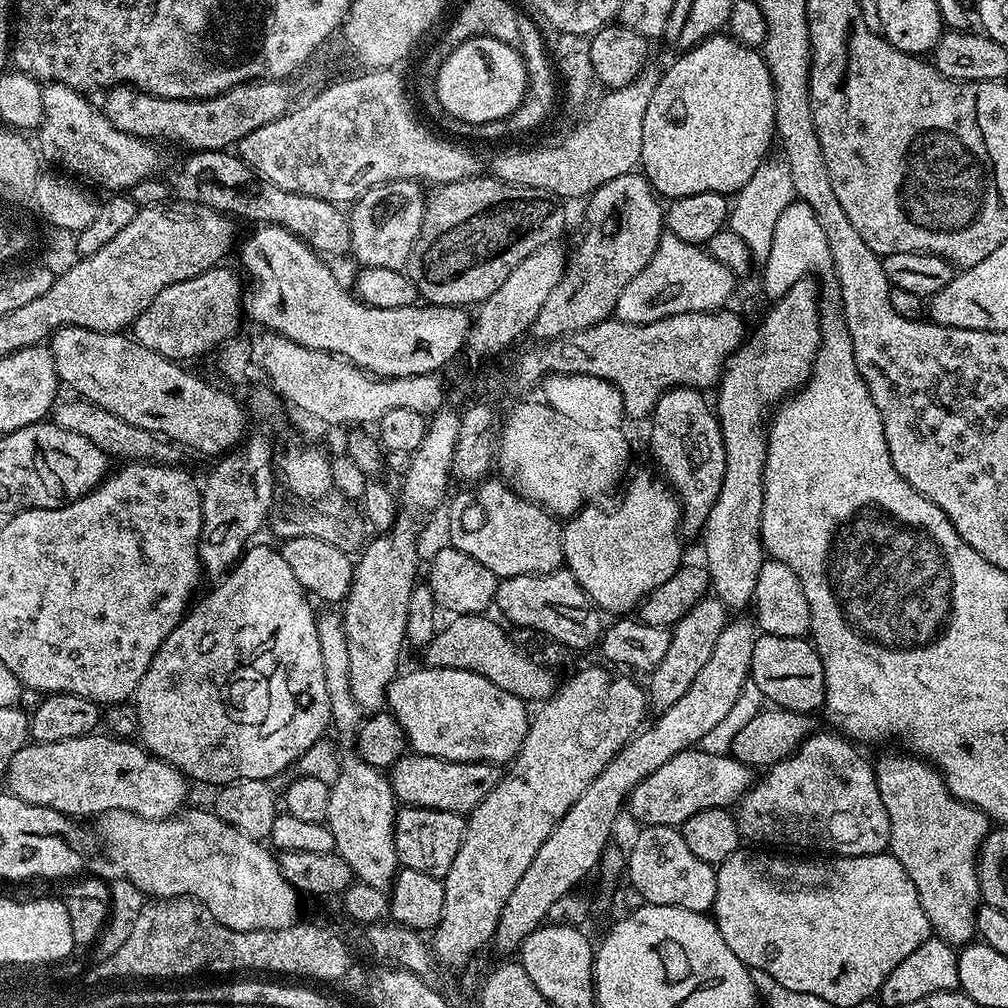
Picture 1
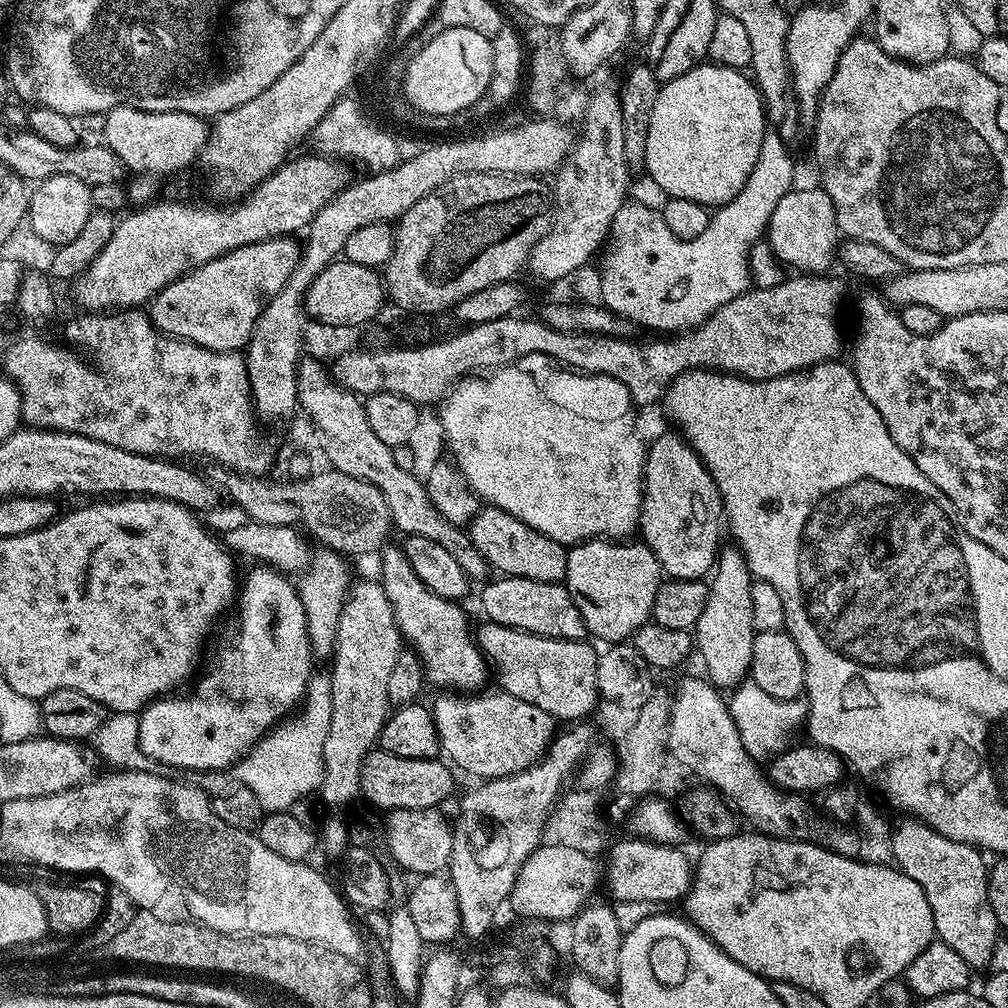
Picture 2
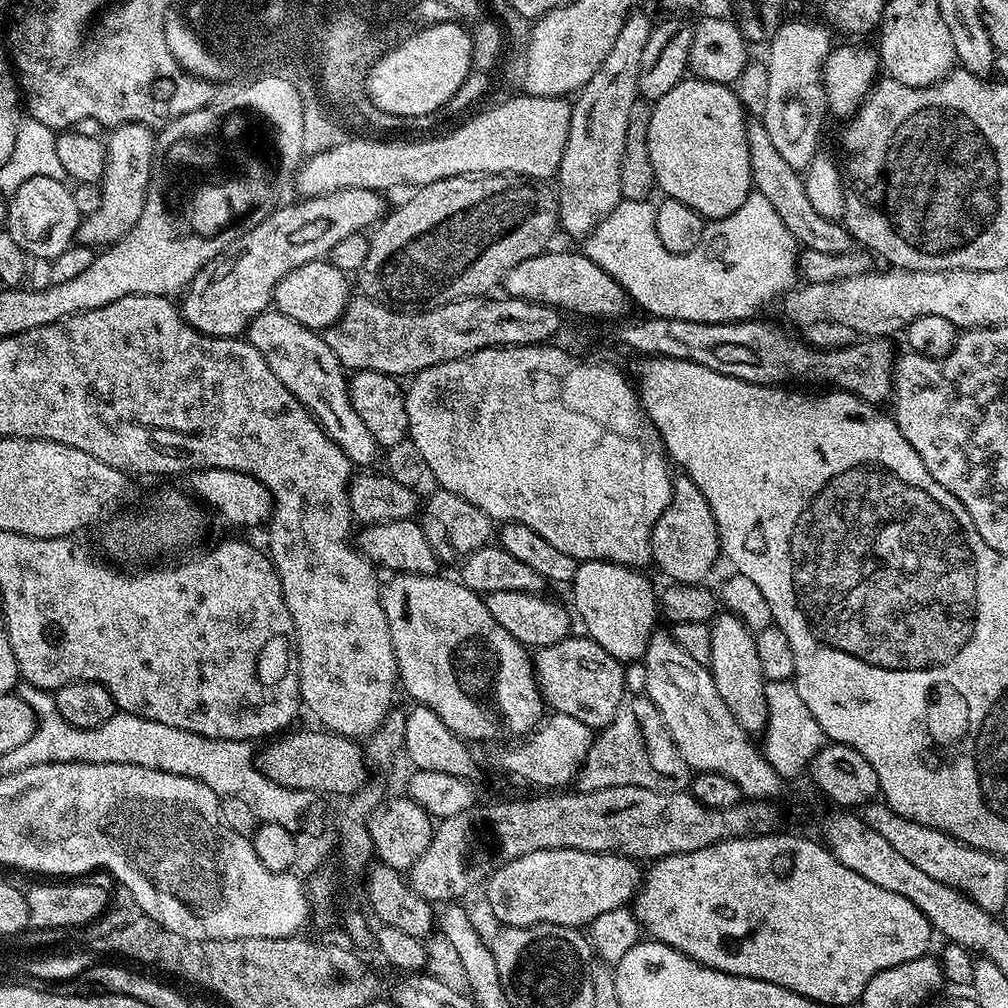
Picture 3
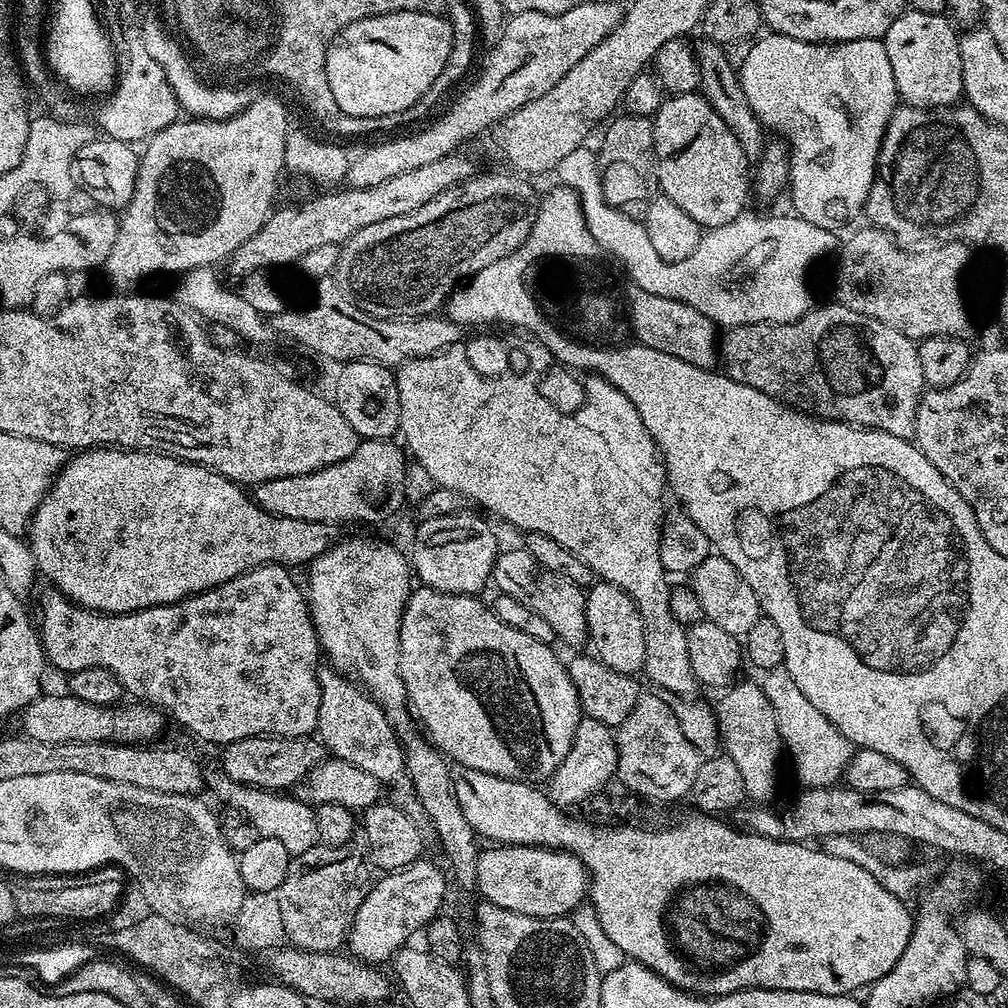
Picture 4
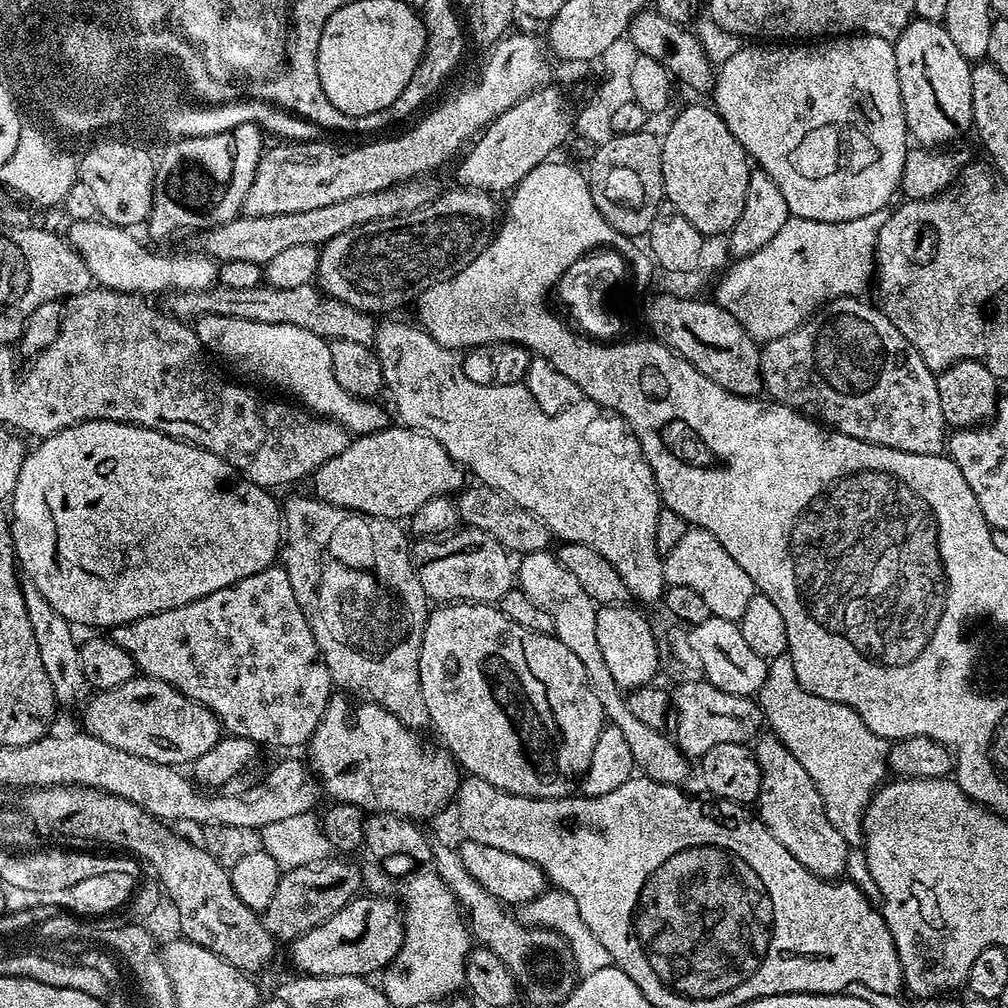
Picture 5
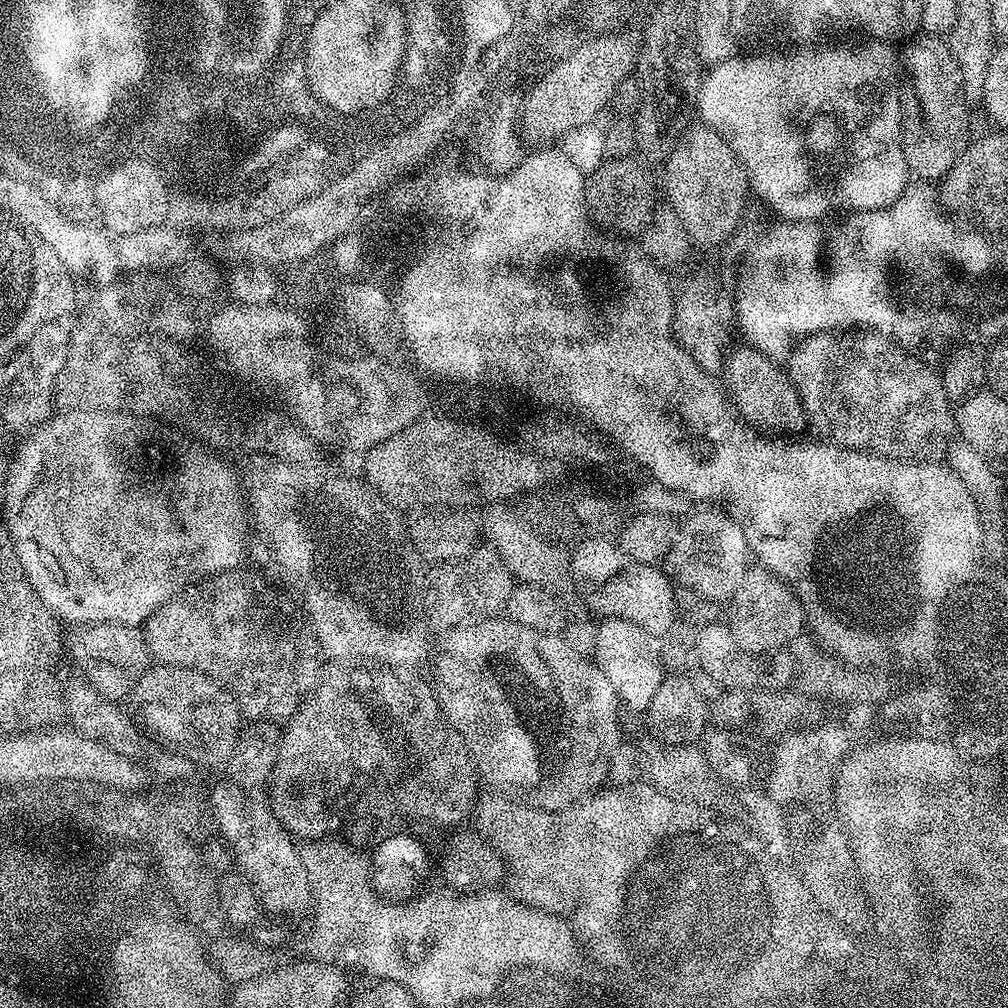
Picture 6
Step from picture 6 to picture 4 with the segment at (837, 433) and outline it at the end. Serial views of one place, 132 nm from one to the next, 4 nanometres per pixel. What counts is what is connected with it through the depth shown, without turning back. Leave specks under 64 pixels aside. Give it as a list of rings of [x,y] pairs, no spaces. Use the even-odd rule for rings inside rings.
[[[829,302],[821,308],[809,308],[806,315],[794,322],[747,324],[727,329],[723,333],[718,356],[722,368],[724,364],[723,371],[731,380],[754,386],[754,390],[762,390],[762,394],[798,412],[912,440],[916,434],[918,406],[926,391],[922,362],[918,362],[916,350],[917,345],[909,336],[894,330],[886,322],[878,322],[878,318],[870,318],[866,314],[858,314],[858,310]]]

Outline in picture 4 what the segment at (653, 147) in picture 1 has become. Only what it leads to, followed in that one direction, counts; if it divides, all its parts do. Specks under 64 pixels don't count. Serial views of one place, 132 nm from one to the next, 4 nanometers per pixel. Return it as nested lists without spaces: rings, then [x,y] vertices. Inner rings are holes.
[[[687,92],[681,96],[669,95],[667,99],[660,105],[654,119],[652,120],[652,129],[654,130],[654,150],[656,151],[656,179],[658,188],[663,195],[668,196],[677,204],[682,206],[682,210],[686,210],[686,214],[690,214],[690,218],[694,218],[694,222],[698,222],[701,229],[707,230],[717,228],[718,226],[726,226],[726,222],[734,222],[734,218],[738,218],[749,207],[748,192],[750,196],[750,161],[744,156],[742,146],[738,146],[738,138],[734,138],[734,134],[726,126],[726,122],[722,122],[722,118],[710,106],[710,102],[702,95],[696,92]]]

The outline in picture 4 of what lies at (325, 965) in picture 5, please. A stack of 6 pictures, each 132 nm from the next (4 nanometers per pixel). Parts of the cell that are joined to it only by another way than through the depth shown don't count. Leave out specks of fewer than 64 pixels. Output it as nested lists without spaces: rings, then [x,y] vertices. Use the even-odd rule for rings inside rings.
[[[421,858],[396,872],[381,875],[353,918],[346,941],[347,951],[363,963],[373,966],[383,965],[383,960],[391,961],[419,928],[420,931],[427,929],[441,915],[440,907],[444,904],[448,886],[450,888],[449,877],[441,868],[431,864],[427,858]]]

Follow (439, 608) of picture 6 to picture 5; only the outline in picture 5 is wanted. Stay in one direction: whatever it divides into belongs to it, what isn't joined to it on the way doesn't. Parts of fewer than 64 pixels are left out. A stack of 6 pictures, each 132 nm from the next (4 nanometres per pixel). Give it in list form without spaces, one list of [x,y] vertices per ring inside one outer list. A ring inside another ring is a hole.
[[[464,526],[443,538],[417,539],[414,552],[417,557],[432,556],[416,568],[429,601],[495,605],[514,587],[514,560],[508,549],[477,528]]]

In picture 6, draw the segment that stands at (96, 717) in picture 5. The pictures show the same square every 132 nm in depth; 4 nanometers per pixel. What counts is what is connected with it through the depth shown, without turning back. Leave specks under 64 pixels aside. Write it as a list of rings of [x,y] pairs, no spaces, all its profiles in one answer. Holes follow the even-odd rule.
[[[165,664],[149,667],[134,686],[130,703],[136,707],[139,726],[148,736],[196,766],[223,765],[242,731],[240,709],[230,693],[194,670]]]

